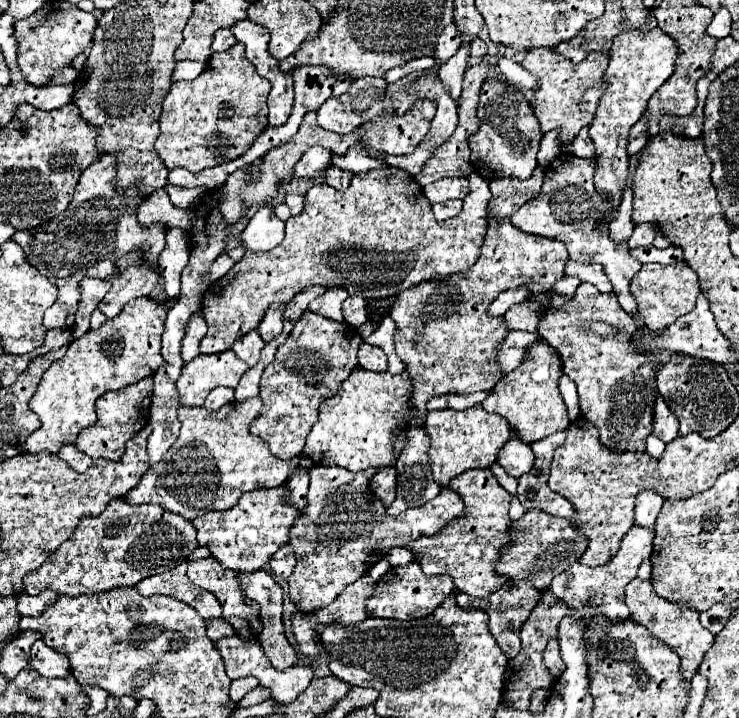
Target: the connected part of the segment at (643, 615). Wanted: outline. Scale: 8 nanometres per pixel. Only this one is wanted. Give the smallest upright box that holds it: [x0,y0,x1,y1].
[626,578,714,680]

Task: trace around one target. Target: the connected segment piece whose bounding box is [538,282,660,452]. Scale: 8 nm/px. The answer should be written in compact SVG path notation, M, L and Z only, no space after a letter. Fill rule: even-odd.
M580 284L574 298L562 308L548 308L538 326L540 336L558 350L562 372L576 382L580 412L600 430L606 448L622 452L646 452L646 438L652 434L652 410L656 404L656 370L658 358L654 350L636 350L628 334L636 334L638 326L628 316L616 296L602 294L594 284ZM588 322L608 322L620 334L600 338L592 330L584 330Z

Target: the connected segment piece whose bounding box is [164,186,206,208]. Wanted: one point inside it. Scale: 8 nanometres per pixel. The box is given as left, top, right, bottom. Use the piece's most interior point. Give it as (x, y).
(184, 198)

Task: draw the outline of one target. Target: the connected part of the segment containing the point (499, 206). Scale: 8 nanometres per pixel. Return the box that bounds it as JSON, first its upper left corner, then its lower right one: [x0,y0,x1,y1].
[488,166,544,218]

